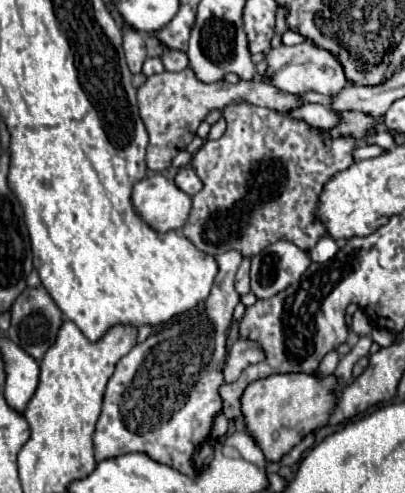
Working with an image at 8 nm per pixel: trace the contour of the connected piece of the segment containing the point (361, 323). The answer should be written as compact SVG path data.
M358 309L358 311L354 313L354 317L352 317L352 331L354 331L356 335L360 335L360 337L370 335L370 331L372 331L372 323L370 323L370 319L364 315L362 309Z

